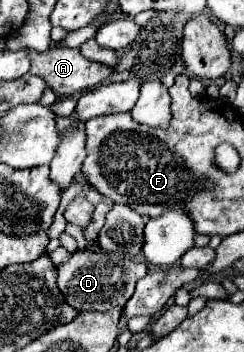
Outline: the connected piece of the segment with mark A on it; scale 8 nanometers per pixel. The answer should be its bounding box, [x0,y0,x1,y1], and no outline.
[31,46,111,98]

